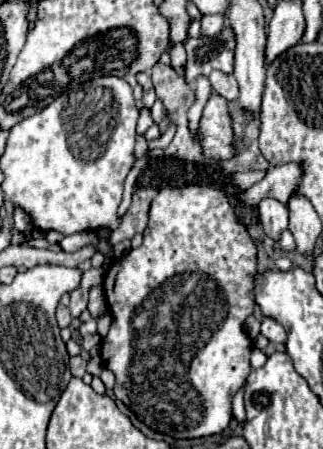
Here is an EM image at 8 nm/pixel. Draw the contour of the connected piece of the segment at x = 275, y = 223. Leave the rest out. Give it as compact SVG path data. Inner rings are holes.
M267 197L259 203L259 215L261 215L261 225L265 227L267 235L277 241L279 233L287 229L287 207L279 203L277 199Z

